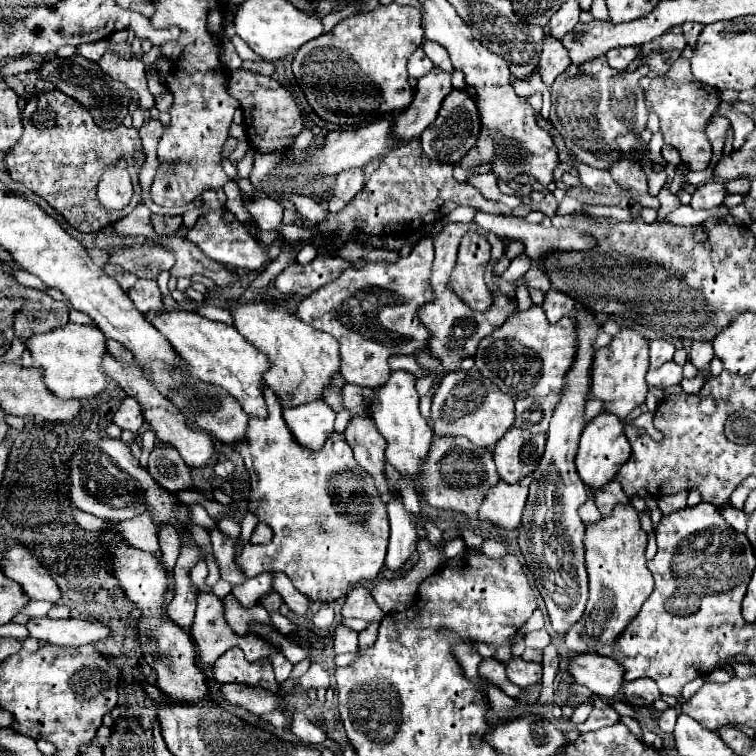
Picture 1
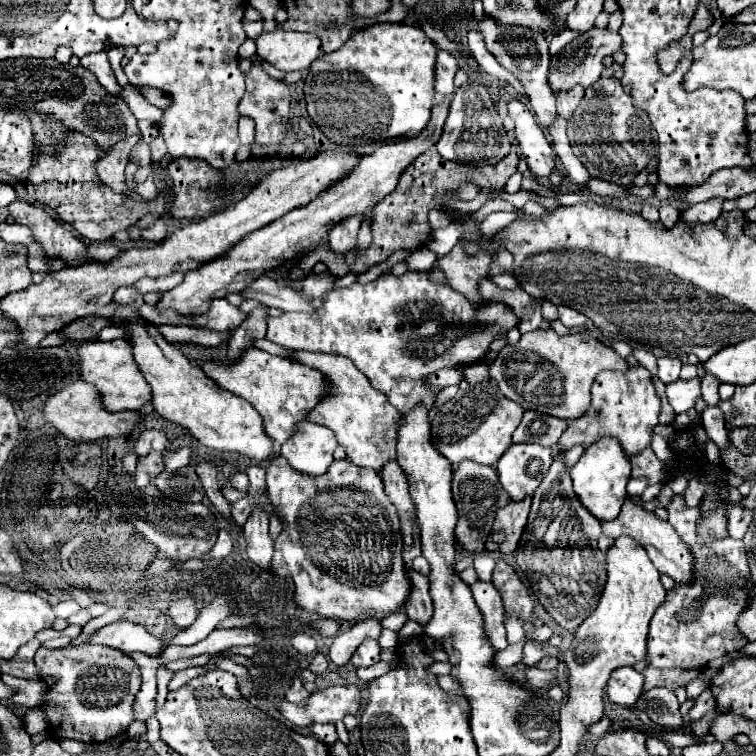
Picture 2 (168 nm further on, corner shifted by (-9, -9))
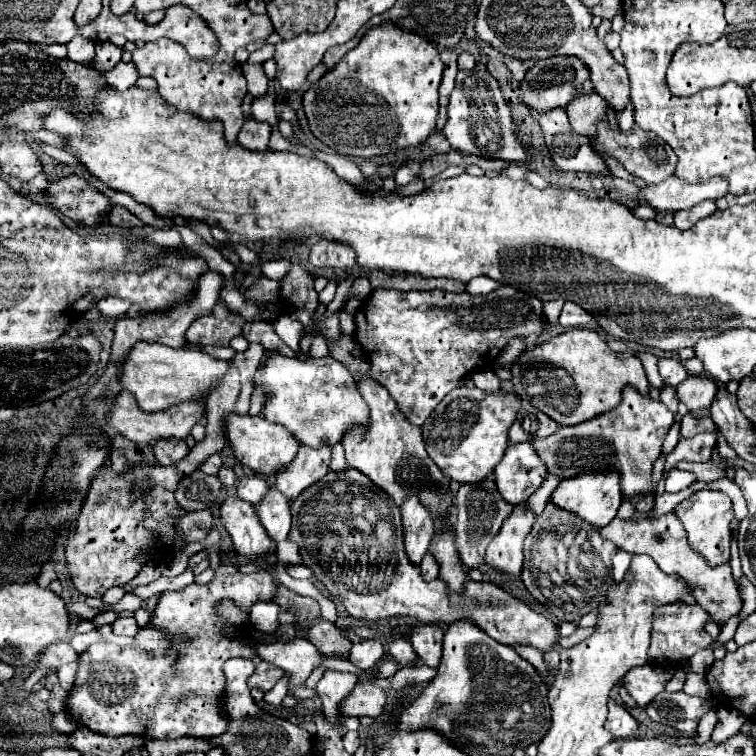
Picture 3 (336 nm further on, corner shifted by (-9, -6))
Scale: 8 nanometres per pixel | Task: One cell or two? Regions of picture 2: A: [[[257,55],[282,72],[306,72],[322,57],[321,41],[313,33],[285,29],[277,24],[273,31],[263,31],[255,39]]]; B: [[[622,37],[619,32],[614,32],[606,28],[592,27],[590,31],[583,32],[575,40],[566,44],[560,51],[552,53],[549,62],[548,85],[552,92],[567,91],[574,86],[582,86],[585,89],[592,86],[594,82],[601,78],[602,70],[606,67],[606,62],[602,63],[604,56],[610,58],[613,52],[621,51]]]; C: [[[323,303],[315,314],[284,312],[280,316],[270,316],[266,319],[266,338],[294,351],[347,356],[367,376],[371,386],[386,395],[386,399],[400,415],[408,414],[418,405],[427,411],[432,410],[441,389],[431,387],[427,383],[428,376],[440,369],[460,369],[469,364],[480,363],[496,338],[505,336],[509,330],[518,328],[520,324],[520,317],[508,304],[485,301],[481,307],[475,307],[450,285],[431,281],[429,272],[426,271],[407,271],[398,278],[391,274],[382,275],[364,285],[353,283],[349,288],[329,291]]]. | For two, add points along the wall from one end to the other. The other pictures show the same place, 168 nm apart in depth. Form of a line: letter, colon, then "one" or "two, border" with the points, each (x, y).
A: one
B: one
C: one

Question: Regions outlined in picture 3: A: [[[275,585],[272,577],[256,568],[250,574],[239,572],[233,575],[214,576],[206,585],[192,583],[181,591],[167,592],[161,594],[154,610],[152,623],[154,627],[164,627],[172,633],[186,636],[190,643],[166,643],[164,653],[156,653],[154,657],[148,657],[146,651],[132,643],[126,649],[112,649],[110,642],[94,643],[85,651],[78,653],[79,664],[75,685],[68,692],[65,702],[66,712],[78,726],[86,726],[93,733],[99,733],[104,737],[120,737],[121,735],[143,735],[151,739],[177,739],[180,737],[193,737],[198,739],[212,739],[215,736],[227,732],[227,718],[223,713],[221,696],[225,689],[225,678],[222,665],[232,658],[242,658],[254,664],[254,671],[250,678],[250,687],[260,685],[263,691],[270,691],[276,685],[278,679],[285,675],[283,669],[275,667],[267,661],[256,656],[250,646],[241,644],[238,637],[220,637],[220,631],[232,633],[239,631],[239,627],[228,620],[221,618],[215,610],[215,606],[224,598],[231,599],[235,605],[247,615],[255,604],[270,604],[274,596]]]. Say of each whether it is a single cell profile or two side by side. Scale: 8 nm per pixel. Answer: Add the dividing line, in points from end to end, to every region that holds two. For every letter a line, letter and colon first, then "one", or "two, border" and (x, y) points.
A: one

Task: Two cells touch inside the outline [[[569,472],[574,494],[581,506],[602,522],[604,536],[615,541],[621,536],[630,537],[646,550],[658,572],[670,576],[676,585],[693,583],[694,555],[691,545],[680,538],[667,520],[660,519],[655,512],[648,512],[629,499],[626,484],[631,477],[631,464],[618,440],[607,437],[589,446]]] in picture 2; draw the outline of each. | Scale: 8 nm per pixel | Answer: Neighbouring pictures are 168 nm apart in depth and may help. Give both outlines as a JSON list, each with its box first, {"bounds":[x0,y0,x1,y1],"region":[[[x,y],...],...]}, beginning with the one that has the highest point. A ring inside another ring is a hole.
[{"bounds":[569,437,631,522],"region":[[[607,437],[589,446],[569,472],[574,494],[583,508],[600,522],[612,521],[618,517],[624,502],[629,499],[626,484],[631,477],[630,459],[624,454],[618,440]]]},{"bounds":[602,499,694,585],"region":[[[627,499],[615,520],[602,522],[602,533],[611,540],[618,540],[621,536],[630,537],[646,550],[650,561],[661,574],[670,576],[676,585],[687,585],[694,581],[694,555],[691,545],[680,538],[679,534],[667,520],[660,519],[655,512],[644,510],[639,504]]]}]

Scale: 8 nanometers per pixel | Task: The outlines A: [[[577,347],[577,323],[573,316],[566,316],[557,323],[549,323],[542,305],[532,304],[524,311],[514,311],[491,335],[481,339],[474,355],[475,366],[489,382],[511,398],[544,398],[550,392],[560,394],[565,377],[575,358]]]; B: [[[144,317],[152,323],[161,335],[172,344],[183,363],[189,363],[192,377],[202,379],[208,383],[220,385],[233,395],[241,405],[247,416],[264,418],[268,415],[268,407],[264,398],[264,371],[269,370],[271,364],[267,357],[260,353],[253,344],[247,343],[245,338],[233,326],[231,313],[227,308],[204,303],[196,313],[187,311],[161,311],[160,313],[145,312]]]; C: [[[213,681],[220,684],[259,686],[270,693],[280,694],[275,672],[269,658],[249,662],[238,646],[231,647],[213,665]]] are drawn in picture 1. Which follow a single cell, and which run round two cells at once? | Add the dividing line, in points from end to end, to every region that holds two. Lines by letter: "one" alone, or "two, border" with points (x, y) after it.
A: one
B: two, border (196, 311), (198, 314), (232, 326)
C: one

